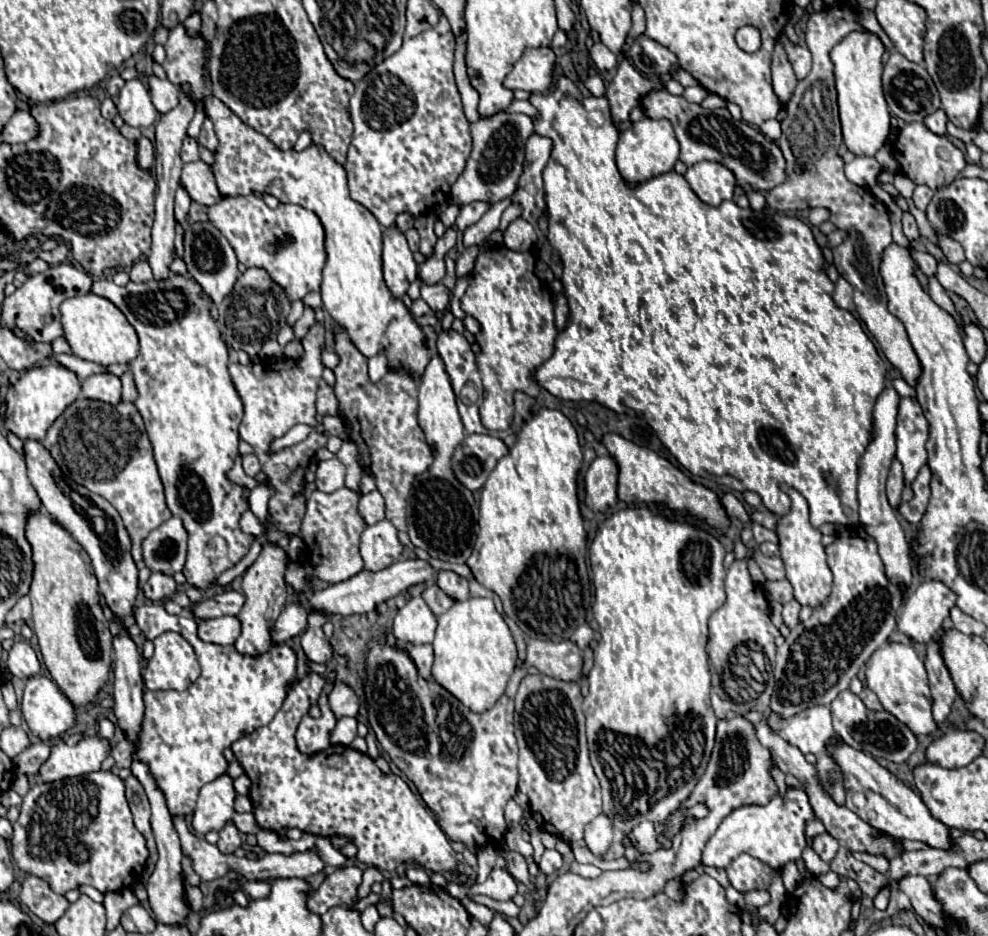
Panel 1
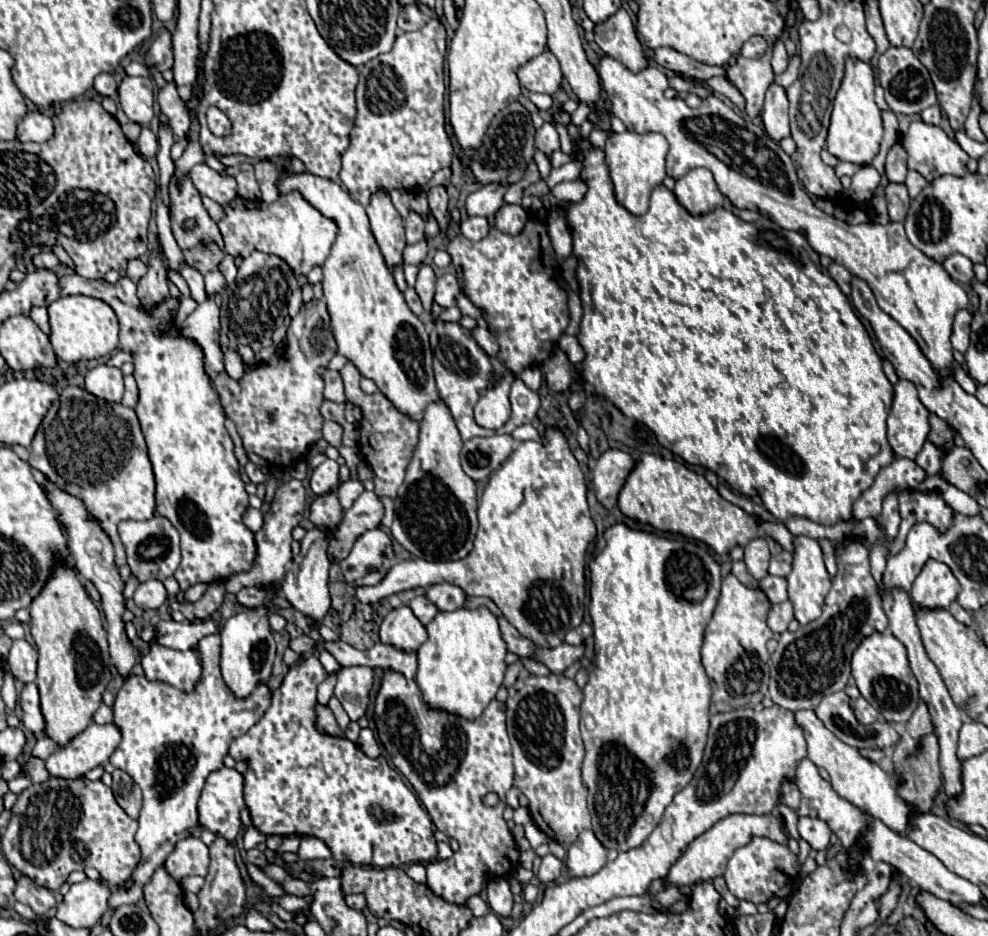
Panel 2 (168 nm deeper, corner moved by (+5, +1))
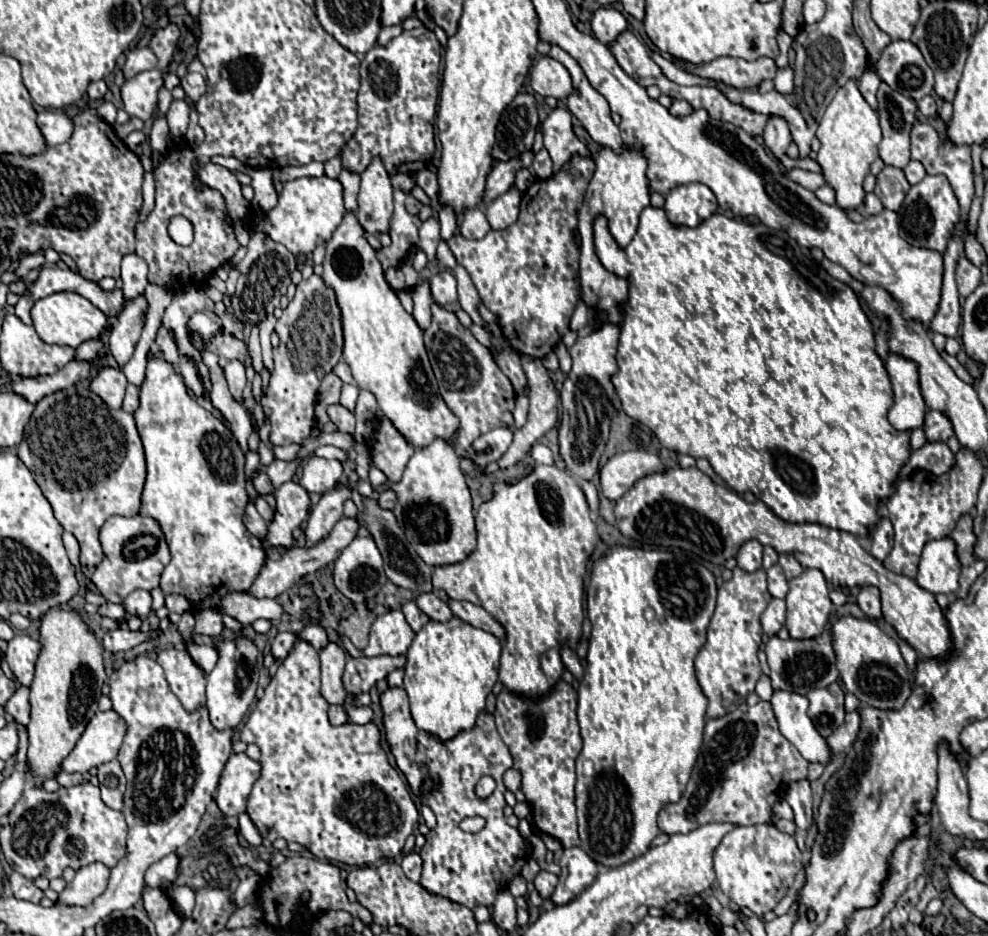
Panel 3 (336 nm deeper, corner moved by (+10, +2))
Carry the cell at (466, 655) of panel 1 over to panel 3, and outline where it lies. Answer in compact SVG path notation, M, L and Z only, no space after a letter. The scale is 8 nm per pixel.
M452 617L450 621L428 621L424 629L420 629L406 653L406 675L404 689L410 697L410 711L416 725L422 731L428 731L440 739L452 739L458 731L470 729L476 721L476 715L486 707L486 697L498 681L498 665L500 665L500 641L478 627L468 625L466 621Z

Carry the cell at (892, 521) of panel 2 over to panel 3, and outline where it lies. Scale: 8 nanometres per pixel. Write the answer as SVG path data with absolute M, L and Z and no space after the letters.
M882 517L880 523L876 525L874 533L872 533L872 543L870 543L870 553L876 559L884 559L894 543L894 529L892 529L892 521L888 517Z

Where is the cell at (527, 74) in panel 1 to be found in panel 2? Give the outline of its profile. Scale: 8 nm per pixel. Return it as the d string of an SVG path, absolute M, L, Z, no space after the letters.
M549 50L535 56L525 66L521 66L517 76L523 88L531 92L543 92L543 94L555 94L563 82L561 66Z

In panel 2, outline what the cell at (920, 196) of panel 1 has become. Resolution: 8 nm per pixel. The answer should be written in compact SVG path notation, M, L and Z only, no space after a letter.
M911 170L911 172L907 174L905 184L907 184L907 188L909 188L909 196L911 196L911 198L915 198L915 196L917 196L925 186L927 186L927 180L925 180L919 172Z

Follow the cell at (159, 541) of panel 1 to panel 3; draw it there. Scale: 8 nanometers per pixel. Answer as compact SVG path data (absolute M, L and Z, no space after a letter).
M110 517L100 529L100 541L106 557L96 567L92 583L112 603L122 603L124 597L136 589L150 591L158 587L162 571L172 559L160 523L152 517Z

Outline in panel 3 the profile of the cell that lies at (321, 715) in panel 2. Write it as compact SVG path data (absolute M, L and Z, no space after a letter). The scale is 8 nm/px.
M330 705L328 719L330 719L330 723L332 723L334 727L338 727L338 725L344 725L344 723L348 721L348 717L346 717L346 713L342 711L342 707L340 707L340 705Z

